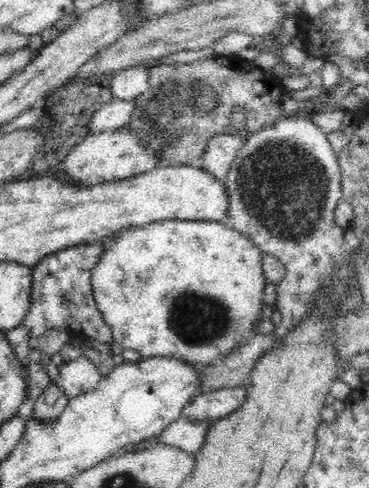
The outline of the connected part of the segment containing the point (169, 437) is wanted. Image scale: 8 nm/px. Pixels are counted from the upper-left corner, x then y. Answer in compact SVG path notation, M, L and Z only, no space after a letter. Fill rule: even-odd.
M181 417L158 435L157 443L178 447L196 455L196 452L204 446L204 436L209 426L210 422L196 422Z

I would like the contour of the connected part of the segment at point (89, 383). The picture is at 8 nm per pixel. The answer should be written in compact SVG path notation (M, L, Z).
M81 354L76 360L65 362L58 367L59 376L53 381L54 385L64 390L71 399L96 389L103 375L90 359Z

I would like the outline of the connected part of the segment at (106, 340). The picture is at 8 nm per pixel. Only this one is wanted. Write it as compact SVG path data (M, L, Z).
M104 242L77 244L46 256L32 267L30 306L23 320L24 328L29 332L30 337L39 337L48 329L62 327L68 329L73 335L84 336L92 341L98 340L102 344L110 345L114 342L112 329L104 322L104 317L96 306L91 285L91 270L98 264L102 252L104 252Z

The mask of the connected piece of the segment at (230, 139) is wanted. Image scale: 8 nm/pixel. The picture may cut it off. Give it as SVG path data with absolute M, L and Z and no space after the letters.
M213 136L204 151L201 168L215 176L220 182L225 183L231 164L244 143L245 138L241 136Z

